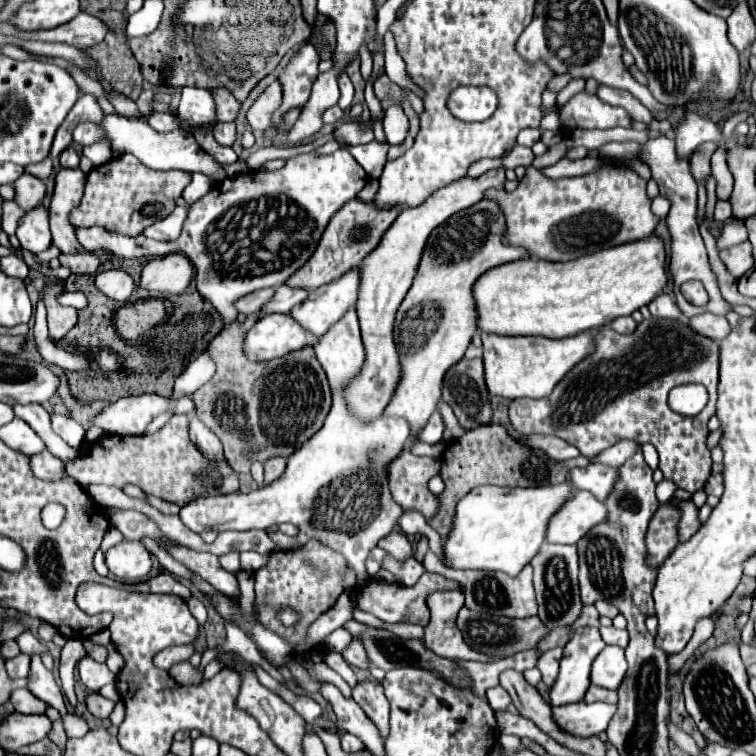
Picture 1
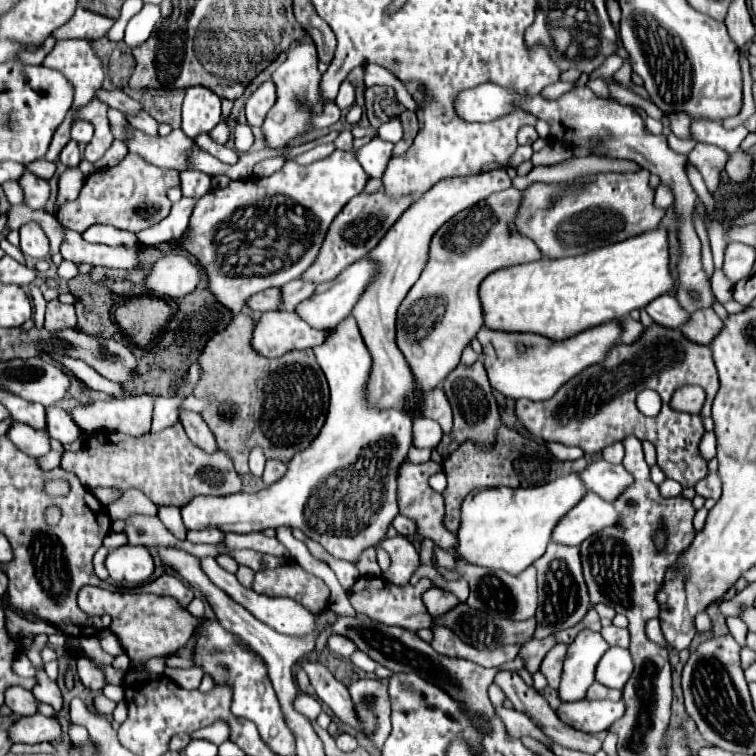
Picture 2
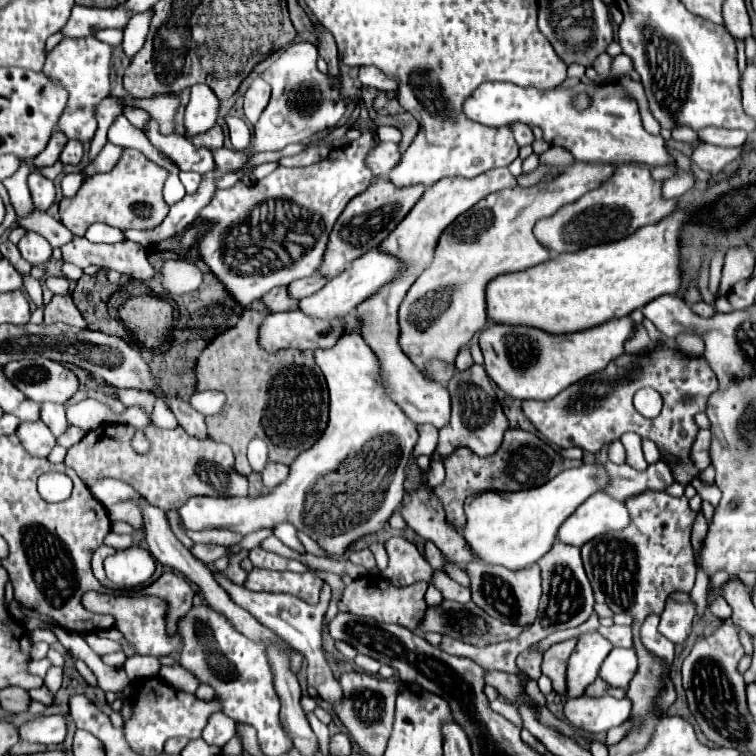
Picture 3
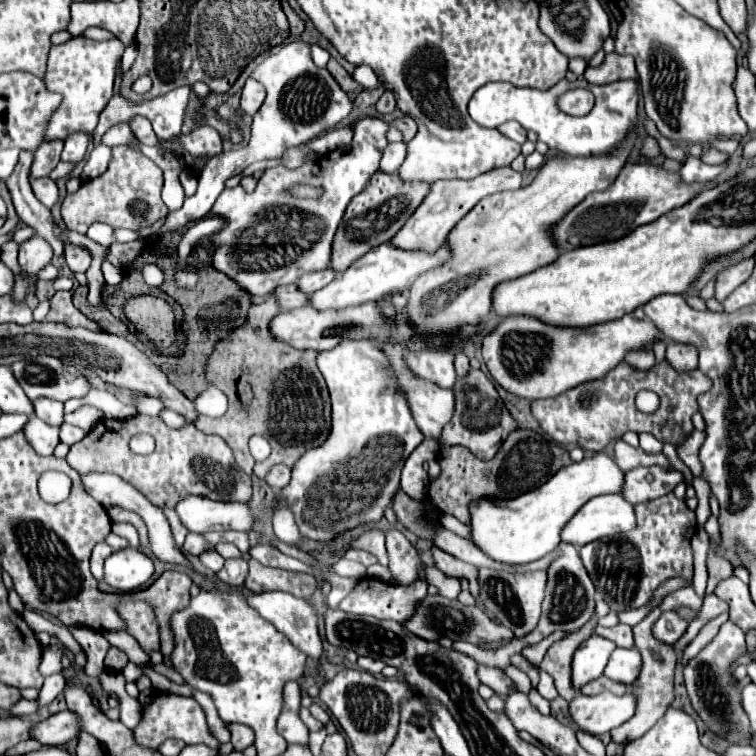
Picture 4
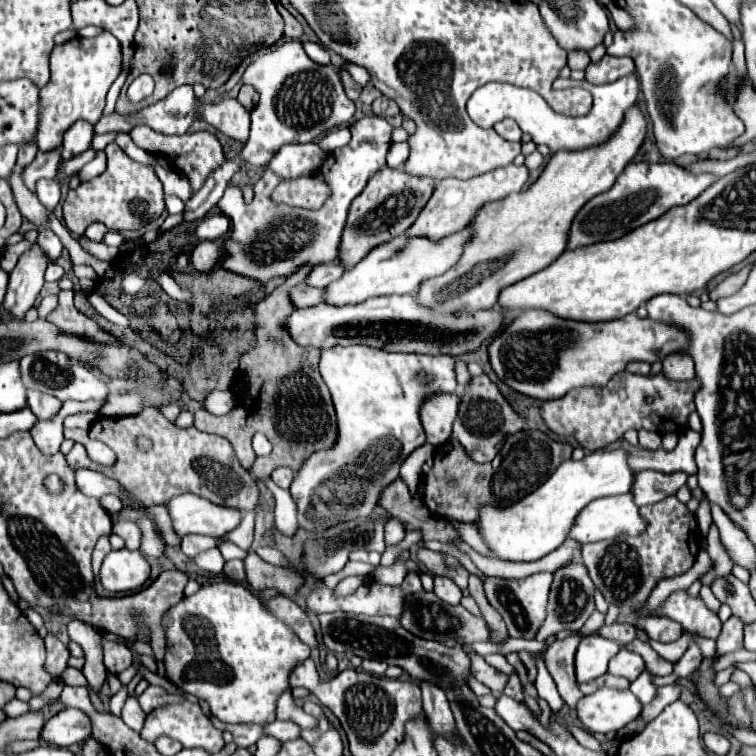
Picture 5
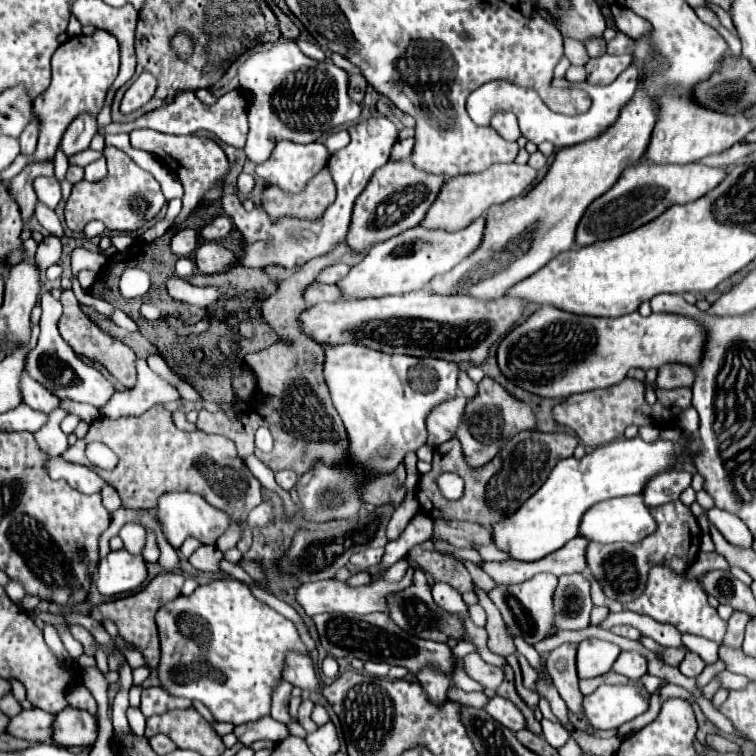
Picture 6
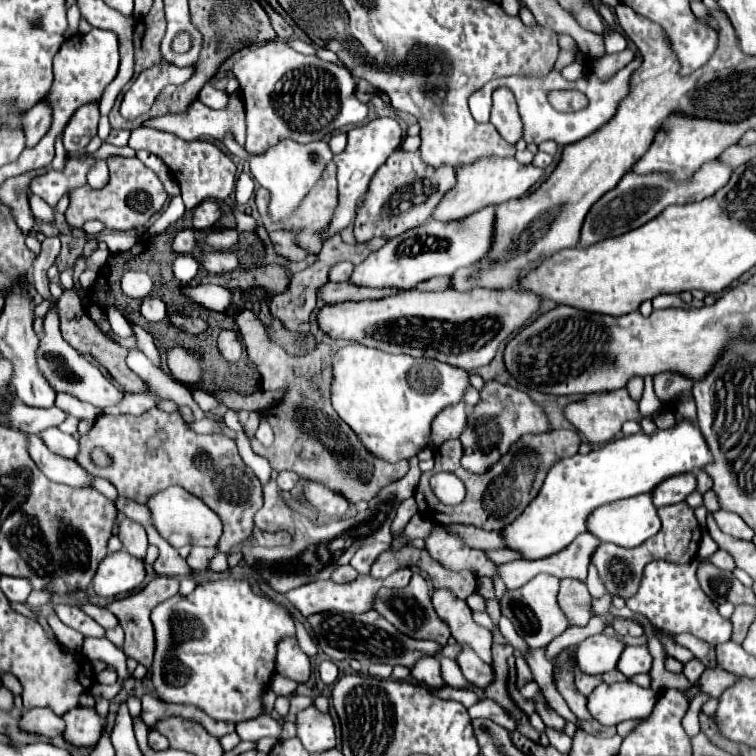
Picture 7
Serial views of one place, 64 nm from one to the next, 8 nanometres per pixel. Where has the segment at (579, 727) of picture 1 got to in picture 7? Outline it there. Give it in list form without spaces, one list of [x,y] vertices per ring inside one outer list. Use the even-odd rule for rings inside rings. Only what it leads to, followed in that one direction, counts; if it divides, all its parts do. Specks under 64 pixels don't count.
[[[626,680],[618,684],[600,684],[588,696],[588,710],[602,726],[618,726],[624,720],[648,718],[656,700],[654,690]]]

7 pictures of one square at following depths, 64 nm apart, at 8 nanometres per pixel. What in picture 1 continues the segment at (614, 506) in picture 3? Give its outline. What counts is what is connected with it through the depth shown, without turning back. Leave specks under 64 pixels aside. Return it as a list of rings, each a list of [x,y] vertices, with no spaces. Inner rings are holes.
[[[576,490],[574,498],[550,518],[546,540],[552,544],[576,544],[592,526],[606,520],[606,506],[592,494]]]

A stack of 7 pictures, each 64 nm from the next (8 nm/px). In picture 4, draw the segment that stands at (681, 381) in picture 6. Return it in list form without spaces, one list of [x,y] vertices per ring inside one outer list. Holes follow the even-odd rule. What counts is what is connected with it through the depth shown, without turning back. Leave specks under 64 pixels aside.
[[[680,342],[668,344],[666,358],[676,370],[692,370],[692,366],[698,366],[698,350],[694,350],[694,346],[686,346]]]

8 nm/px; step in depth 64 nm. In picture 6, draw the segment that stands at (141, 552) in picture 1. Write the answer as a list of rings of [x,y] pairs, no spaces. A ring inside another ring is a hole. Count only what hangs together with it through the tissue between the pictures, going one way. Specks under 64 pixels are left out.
[[[128,550],[110,552],[106,558],[100,560],[96,572],[98,590],[106,596],[132,592],[142,586],[146,578],[146,560],[140,554],[130,554]]]

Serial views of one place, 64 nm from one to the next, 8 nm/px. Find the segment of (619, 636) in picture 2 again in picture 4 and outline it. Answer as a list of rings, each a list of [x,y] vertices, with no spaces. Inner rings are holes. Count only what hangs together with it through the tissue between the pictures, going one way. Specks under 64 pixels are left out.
[[[616,624],[614,628],[604,628],[604,626],[596,626],[596,634],[612,640],[616,646],[620,648],[632,648],[634,646],[634,636],[632,636],[632,628],[626,624]]]

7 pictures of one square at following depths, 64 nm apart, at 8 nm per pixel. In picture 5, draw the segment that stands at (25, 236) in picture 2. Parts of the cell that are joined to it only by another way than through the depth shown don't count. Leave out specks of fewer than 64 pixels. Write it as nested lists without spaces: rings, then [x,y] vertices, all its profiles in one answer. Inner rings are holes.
[[[38,244],[18,258],[16,268],[10,272],[10,284],[4,298],[4,308],[12,314],[12,320],[22,320],[24,312],[34,306],[34,300],[44,284],[44,270],[48,262],[50,258]]]

